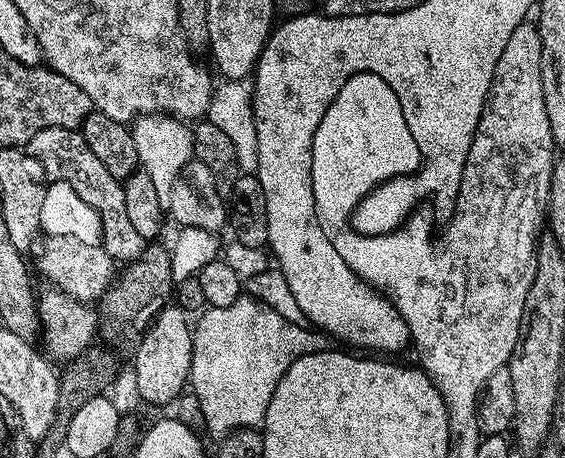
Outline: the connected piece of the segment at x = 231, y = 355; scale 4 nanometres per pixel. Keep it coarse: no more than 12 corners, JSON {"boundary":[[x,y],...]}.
{"boundary":[[255,297],[214,306],[191,369],[216,427],[254,422],[325,338]]}

